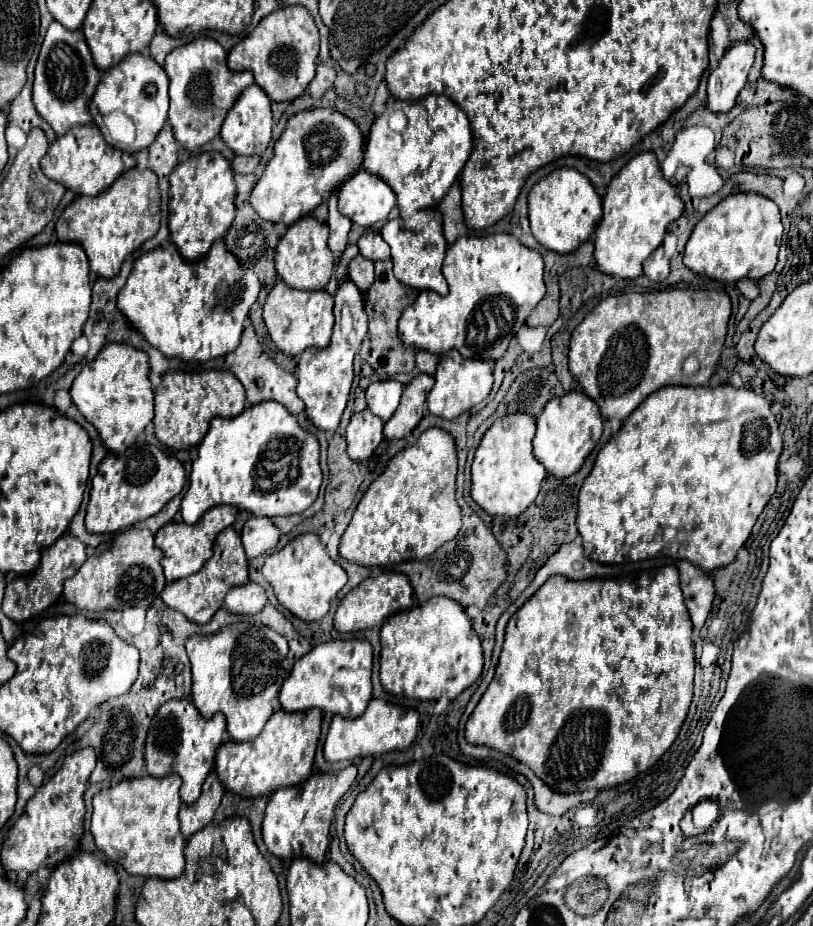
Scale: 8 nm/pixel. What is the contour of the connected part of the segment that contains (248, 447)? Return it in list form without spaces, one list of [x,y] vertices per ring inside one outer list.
[[[261,401],[237,417],[215,417],[211,421],[199,445],[199,455],[193,461],[189,489],[181,501],[181,515],[187,525],[193,525],[207,509],[221,503],[263,517],[295,515],[313,505],[321,481],[315,435],[301,429],[295,415],[277,401]]]

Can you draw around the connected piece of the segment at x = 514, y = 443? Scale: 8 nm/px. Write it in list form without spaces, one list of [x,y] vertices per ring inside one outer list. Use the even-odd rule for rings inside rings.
[[[525,413],[495,419],[483,435],[471,465],[471,497],[485,513],[517,517],[535,501],[541,481],[547,477],[547,469],[533,457],[533,435],[535,419]]]

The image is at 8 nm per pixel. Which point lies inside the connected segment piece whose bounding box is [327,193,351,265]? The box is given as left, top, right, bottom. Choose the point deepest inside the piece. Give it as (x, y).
(339, 226)

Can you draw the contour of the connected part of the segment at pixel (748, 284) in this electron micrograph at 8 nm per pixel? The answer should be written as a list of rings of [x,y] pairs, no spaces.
[[[741,279],[741,281],[737,283],[737,287],[739,287],[739,291],[741,291],[749,301],[753,301],[753,299],[759,295],[757,283],[755,283],[753,279]]]

